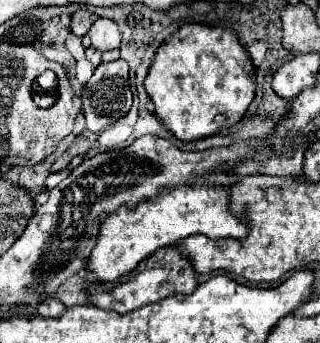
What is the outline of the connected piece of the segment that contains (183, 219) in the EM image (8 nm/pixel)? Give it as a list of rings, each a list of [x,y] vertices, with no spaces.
[[[218,171],[218,175],[206,181],[198,179],[184,183],[154,201],[142,201],[134,211],[114,211],[114,215],[102,223],[102,235],[98,237],[98,243],[86,265],[86,283],[92,279],[116,281],[120,275],[132,271],[142,259],[150,257],[156,249],[168,247],[190,235],[202,233],[210,239],[244,239],[248,231],[246,223],[228,211],[228,187],[236,181],[238,179],[226,177],[222,171]]]

